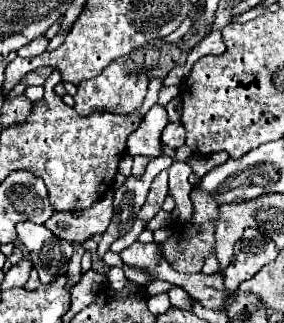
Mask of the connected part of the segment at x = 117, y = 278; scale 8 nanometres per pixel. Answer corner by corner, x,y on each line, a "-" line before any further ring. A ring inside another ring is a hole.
110,266
107,274
107,281
115,291
121,291
127,282
127,277
123,270
119,267

